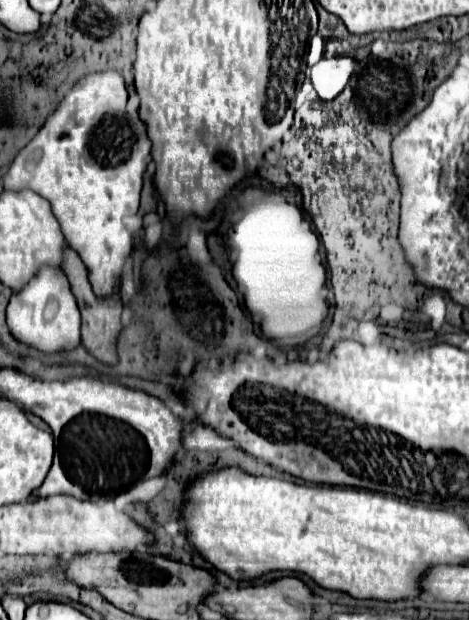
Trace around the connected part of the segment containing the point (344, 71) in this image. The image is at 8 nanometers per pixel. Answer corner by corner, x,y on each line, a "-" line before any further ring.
331,56
321,58
309,72
309,80
321,100
333,100
353,74
353,58

